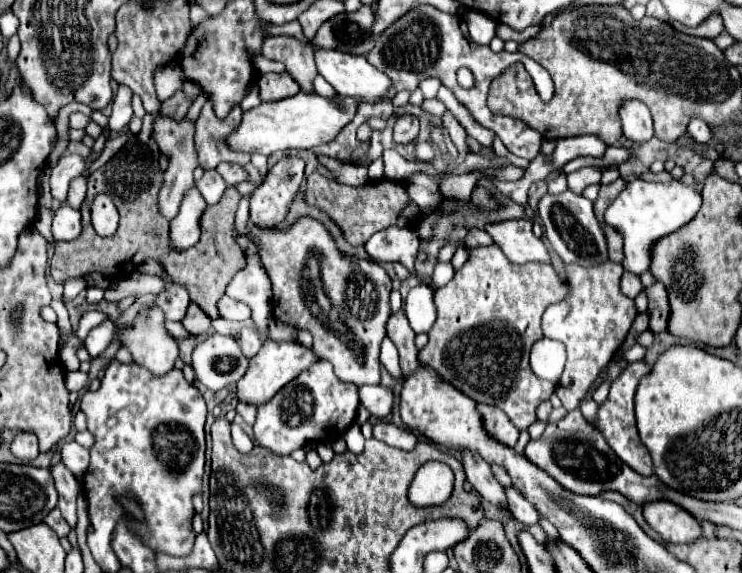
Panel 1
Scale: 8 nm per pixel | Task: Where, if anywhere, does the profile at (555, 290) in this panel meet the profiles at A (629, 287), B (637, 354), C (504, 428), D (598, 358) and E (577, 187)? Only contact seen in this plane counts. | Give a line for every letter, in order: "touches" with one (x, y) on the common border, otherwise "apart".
A: apart
B: apart
C: touches (504, 412)
D: touches (553, 304)
E: apart

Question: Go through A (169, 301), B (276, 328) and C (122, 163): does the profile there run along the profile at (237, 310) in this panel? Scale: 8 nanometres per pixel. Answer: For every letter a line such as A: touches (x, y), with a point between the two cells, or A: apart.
A: apart
B: apart
C: touches (217, 305)

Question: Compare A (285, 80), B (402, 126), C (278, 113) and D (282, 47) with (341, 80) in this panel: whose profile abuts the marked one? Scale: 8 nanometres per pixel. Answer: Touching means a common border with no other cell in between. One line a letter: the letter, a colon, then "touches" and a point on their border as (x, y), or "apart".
A: apart
B: apart
C: touches (350, 96)
D: touches (314, 63)

